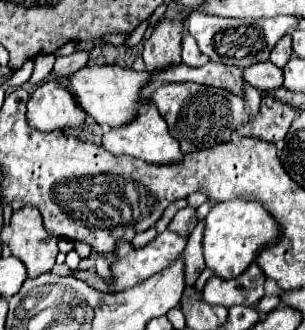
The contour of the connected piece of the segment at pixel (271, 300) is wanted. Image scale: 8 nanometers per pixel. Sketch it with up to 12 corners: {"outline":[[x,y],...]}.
{"outline":[[266,294],[258,302],[262,314],[280,306],[280,294]]}

